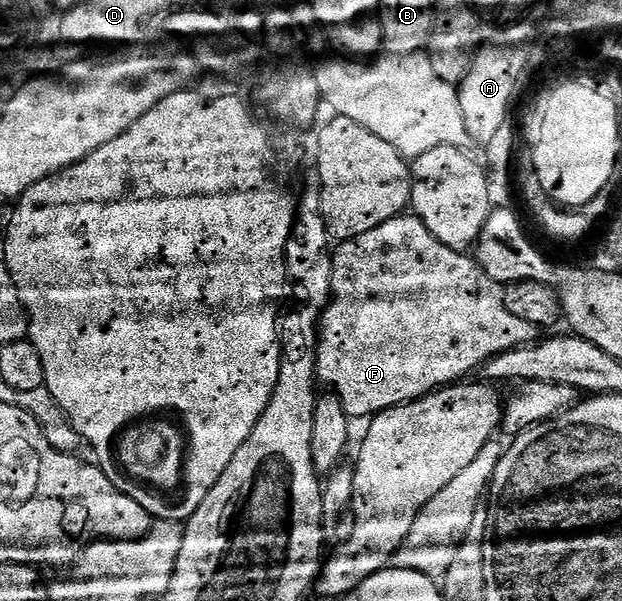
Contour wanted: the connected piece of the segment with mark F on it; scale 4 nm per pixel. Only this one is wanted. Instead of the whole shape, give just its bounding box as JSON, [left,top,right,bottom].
[317,215,536,419]

